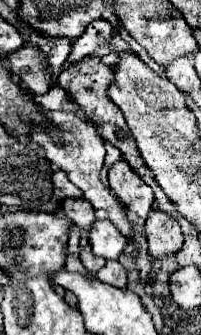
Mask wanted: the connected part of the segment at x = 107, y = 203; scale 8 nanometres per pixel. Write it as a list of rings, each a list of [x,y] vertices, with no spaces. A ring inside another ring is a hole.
[[[49,111],[47,115],[51,119],[51,123],[55,123],[59,129],[61,129],[61,139],[63,139],[63,147],[65,151],[53,151],[53,141],[47,137],[47,133],[43,129],[35,129],[33,131],[33,141],[39,143],[45,151],[47,151],[47,159],[51,163],[55,163],[59,169],[63,169],[71,183],[75,183],[81,191],[83,191],[83,197],[95,207],[95,209],[105,209],[109,213],[109,219],[113,221],[113,225],[127,237],[131,239],[131,223],[127,219],[127,213],[125,213],[125,207],[123,203],[119,203],[119,199],[115,195],[111,195],[111,191],[101,183],[99,175],[101,175],[101,169],[103,169],[103,159],[105,159],[105,145],[103,145],[103,139],[101,135],[97,133],[93,121],[89,119],[83,119],[83,117],[71,117],[71,113],[63,113],[63,111]]]

